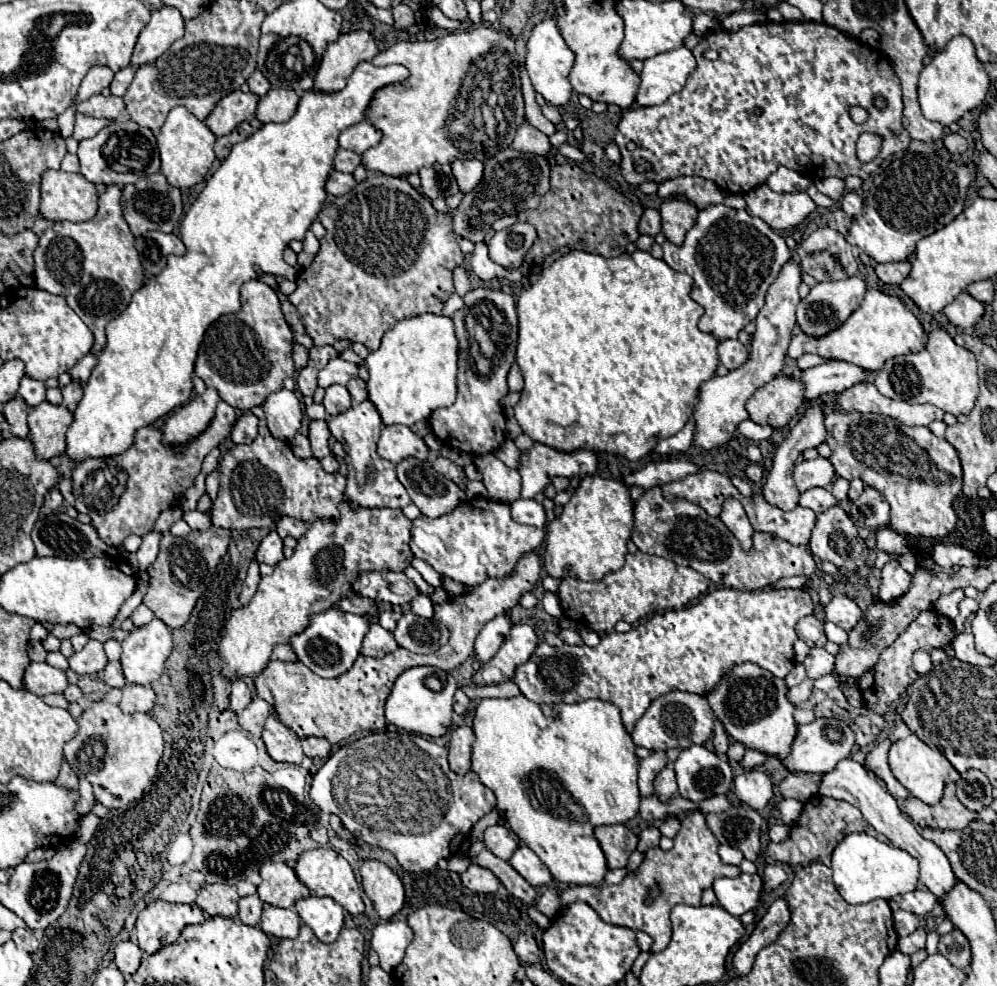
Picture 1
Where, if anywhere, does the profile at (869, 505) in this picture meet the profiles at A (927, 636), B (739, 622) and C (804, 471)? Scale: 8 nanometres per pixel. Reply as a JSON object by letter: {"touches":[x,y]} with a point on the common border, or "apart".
{"A":"apart","B":"apart","C":"apart"}

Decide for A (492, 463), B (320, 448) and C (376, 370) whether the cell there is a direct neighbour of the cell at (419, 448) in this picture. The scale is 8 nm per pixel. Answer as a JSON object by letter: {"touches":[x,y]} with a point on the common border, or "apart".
{"A":"apart","B":"apart","C":{"touches":[398,423]}}

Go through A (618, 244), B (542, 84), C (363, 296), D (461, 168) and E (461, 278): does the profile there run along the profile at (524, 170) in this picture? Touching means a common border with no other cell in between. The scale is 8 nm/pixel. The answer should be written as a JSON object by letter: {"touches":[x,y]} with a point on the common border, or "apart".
{"A":{"touches":[543,195]},"B":"apart","C":{"touches":[452,226]},"D":{"touches":[479,181]},"E":"apart"}

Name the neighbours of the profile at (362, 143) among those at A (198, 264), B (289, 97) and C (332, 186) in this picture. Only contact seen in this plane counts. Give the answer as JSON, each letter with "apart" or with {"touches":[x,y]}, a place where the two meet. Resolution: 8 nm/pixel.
{"A":{"touches":[345,129]},"B":"apart","C":"apart"}

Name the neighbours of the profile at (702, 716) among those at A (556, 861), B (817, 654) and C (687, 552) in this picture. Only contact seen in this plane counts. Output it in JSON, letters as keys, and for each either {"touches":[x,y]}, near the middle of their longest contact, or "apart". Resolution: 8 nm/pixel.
{"A":{"touches":[632,740]},"B":"apart","C":"apart"}

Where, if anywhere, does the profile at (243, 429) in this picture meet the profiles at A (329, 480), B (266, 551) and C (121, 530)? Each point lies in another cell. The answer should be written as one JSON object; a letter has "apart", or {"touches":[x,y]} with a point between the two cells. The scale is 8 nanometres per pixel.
{"A":{"touches":[253,439]},"B":"apart","C":{"touches":[233,425]}}

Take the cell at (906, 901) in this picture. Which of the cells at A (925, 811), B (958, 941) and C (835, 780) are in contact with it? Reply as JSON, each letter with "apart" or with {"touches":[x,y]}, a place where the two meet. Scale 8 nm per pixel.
{"A":"apart","B":"apart","C":{"touches":[929,890]}}

